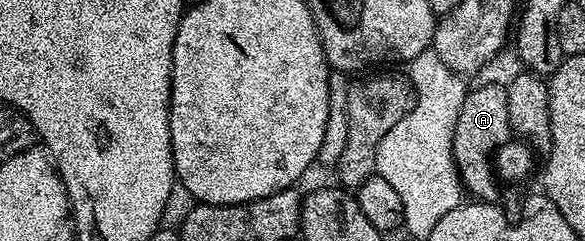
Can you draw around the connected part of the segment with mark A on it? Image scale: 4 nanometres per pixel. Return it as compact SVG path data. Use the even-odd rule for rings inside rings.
M500 82L486 83L483 87L467 90L464 105L460 105L460 117L456 117L452 153L458 166L458 176L465 194L479 203L493 203L499 197L499 180L492 166L494 152L502 143L512 139L512 128L508 117L508 97L505 86Z

